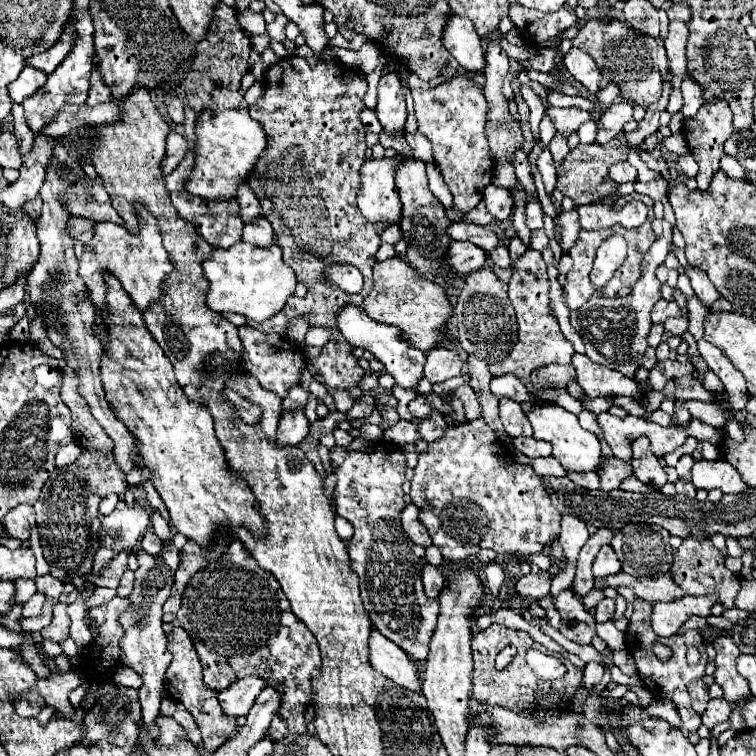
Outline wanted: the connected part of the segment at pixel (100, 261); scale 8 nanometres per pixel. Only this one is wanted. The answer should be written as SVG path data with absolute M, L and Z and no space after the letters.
M133 203L133 207L135 207L135 215L139 217L139 225L141 225L139 233L131 233L123 225L115 225L115 223L97 223L93 227L93 239L89 243L85 243L85 251L79 259L79 275L85 279L89 297L99 309L101 309L101 305L105 305L105 301L103 301L105 299L105 281L101 277L103 269L111 271L121 281L125 293L133 299L133 303L137 305L137 309L141 313L147 309L147 305L151 301L155 301L163 295L163 281L173 271L173 265L163 247L157 219L145 209L145 205Z

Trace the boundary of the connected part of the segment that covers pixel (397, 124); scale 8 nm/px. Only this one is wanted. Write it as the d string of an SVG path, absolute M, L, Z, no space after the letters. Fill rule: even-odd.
M397 71L383 73L379 81L379 101L375 109L381 125L389 133L403 131L407 109L405 109L405 85L399 79Z

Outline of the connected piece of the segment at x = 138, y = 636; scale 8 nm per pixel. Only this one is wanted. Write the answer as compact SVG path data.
M165 545L163 551L153 557L139 549L137 561L139 561L139 569L135 571L133 593L127 597L131 605L129 605L129 611L121 613L121 627L125 629L125 635L121 637L121 661L123 661L123 665L135 669L143 677L143 685L139 689L141 713L149 727L149 735L157 737L155 717L159 715L159 707L161 707L165 669L169 667L169 661L171 661L171 655L167 653L165 631L161 629L161 625L163 625L161 615L163 615L163 603L171 595L175 571L179 565L179 551L173 545Z

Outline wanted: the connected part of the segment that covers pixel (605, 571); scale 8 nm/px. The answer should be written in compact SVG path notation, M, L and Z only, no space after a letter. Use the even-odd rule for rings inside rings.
M609 545L601 547L601 551L597 553L595 563L593 563L593 577L609 577L619 571L621 571L621 565L617 561L615 551Z

